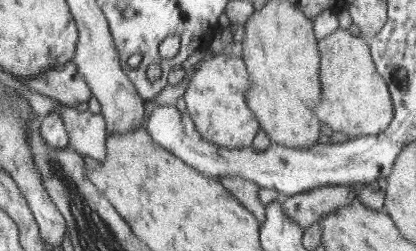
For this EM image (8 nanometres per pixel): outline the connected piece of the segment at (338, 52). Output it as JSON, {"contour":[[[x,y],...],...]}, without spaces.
{"contour":[[[337,28],[320,40],[321,89],[324,100],[314,110],[321,122],[328,124],[334,132],[347,135],[349,139],[376,136],[384,133],[393,120],[391,91],[376,70],[369,54],[369,46],[349,30]]]}

